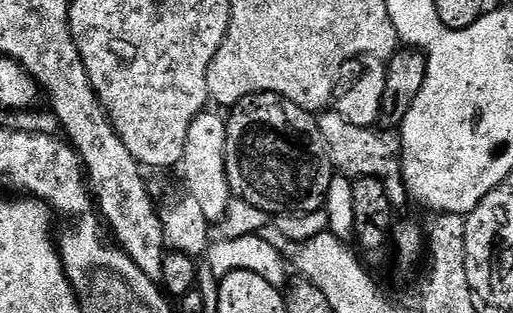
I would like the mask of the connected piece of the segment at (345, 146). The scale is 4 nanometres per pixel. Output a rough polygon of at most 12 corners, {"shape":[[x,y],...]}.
{"shape":[[335,110],[317,118],[333,169],[409,201],[397,151]]}

